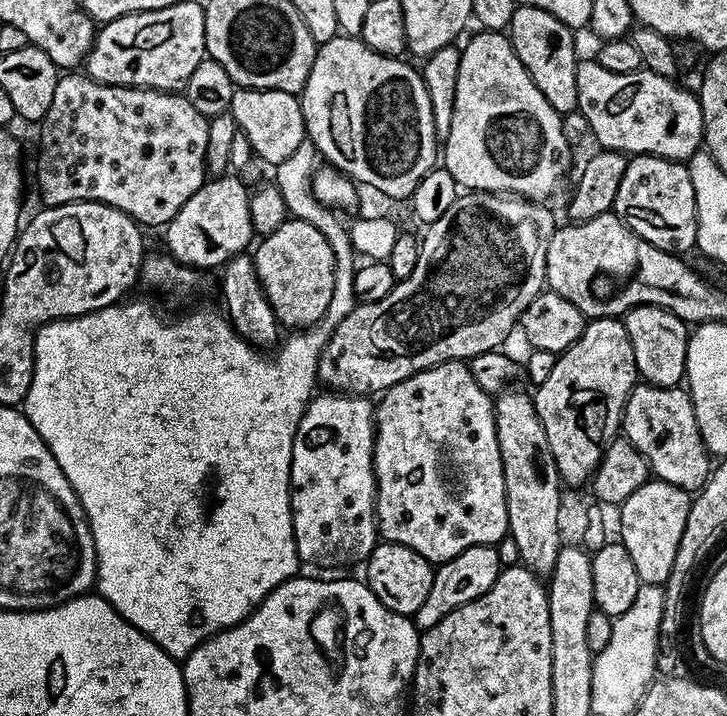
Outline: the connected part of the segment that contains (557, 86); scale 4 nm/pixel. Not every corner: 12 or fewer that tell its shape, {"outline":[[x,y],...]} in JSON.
{"outline":[[517,7],[506,29],[542,98],[578,102],[573,29]]}

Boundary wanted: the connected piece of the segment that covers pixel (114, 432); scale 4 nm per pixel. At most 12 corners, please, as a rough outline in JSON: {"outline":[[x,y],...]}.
{"outline":[[41,324],[22,411],[96,583],[183,661],[297,575],[332,331]]}

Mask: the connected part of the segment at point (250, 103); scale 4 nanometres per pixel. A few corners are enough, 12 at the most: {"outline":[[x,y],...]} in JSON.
{"outline":[[237,87],[230,115],[275,166],[305,138],[293,93]]}

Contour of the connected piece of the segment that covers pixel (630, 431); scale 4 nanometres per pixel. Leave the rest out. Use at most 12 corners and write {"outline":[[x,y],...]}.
{"outline":[[637,383],[621,429],[664,480],[672,444],[704,444],[680,386]]}

